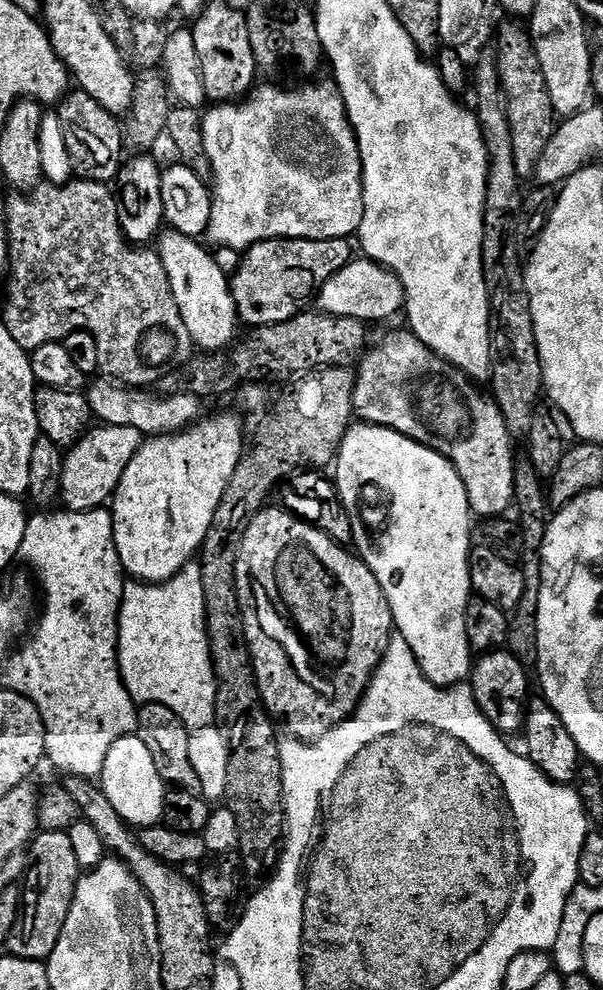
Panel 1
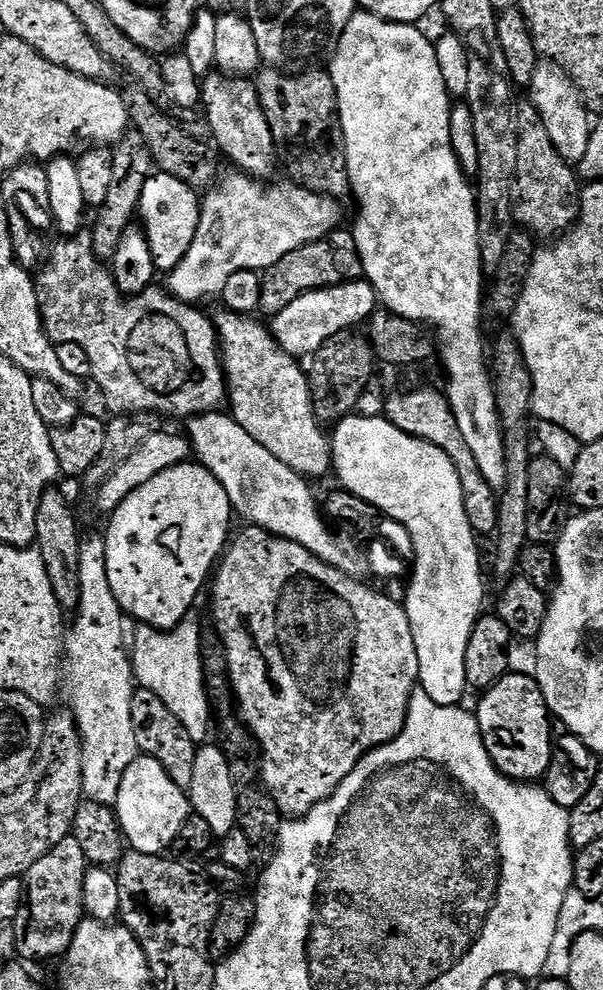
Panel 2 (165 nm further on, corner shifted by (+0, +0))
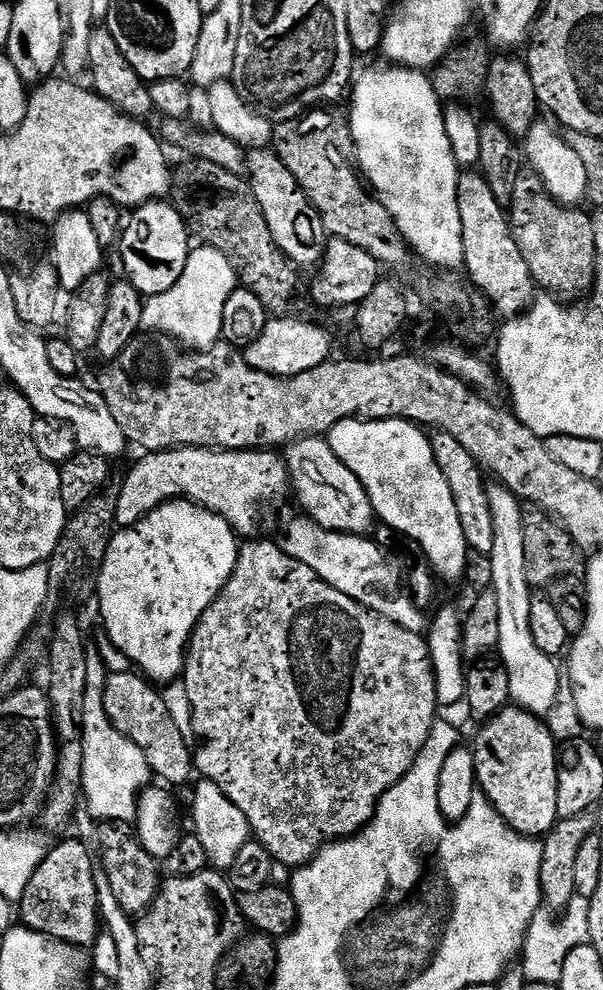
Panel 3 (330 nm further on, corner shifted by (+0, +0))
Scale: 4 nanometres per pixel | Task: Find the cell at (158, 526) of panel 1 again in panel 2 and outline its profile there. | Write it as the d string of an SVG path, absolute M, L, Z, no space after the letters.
M185 462L170 470L162 470L162 474L154 474L154 478L150 478L150 482L146 482L146 486L138 486L138 490L134 490L134 494L130 494L130 498L126 498L126 502L122 502L122 506L115 508L107 520L108 532L103 533L106 546L106 578L110 578L110 590L114 590L114 598L118 598L118 606L124 611L125 617L132 619L133 616L137 620L135 623L140 626L161 630L177 628L193 611L192 603L199 598L204 583L206 583L206 588L230 540L228 527L231 526L232 520L234 521L234 513L226 490L222 490L222 482L218 482L218 478L214 478L214 474L210 474L210 470L206 470L203 464Z

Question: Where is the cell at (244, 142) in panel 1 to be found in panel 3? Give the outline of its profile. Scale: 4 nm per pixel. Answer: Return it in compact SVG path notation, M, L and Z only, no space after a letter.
M199 247L189 251L182 278L178 278L178 282L174 282L166 294L147 297L142 310L142 329L171 338L188 350L210 348L221 339L223 310L227 299L238 287L234 266L228 263L225 256L213 248Z

